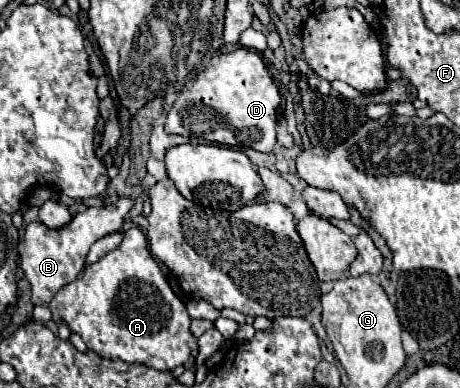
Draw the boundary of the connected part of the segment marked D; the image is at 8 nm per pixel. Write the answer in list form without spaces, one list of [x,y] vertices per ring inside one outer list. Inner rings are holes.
[[[236,49],[224,53],[218,63],[204,71],[190,89],[184,89],[164,119],[164,131],[196,137],[228,147],[252,147],[256,151],[272,151],[276,145],[276,121],[278,105],[282,97],[272,81],[266,63],[260,53],[250,49]],[[206,113],[222,113],[216,119],[206,119]],[[224,117],[224,121],[222,121]]]

